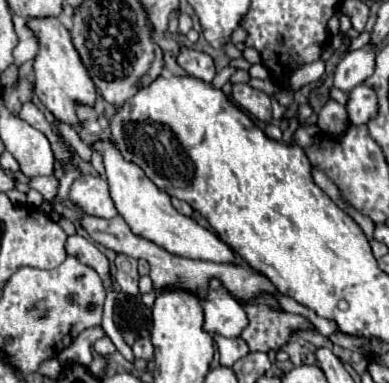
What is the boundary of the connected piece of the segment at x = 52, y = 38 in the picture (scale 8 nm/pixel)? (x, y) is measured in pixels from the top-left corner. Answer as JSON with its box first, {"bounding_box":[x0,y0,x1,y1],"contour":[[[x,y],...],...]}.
{"bounding_box":[27,17,97,127],"contour":[[[45,17],[45,19],[27,19],[27,27],[31,29],[31,33],[35,35],[37,43],[39,43],[39,51],[33,59],[33,85],[35,85],[35,93],[41,99],[41,103],[53,113],[53,117],[71,123],[73,127],[79,125],[79,119],[75,115],[75,103],[87,103],[93,105],[97,91],[87,75],[87,69],[83,67],[69,31],[63,27],[63,23],[59,21],[59,17]]]}

